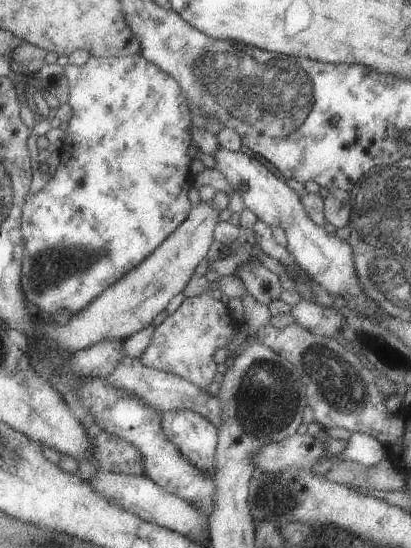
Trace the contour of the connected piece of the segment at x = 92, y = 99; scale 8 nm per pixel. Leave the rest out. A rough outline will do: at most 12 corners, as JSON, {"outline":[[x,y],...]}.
{"outline":[[142,55],[66,65],[22,289],[78,313],[192,211],[192,113]]}

